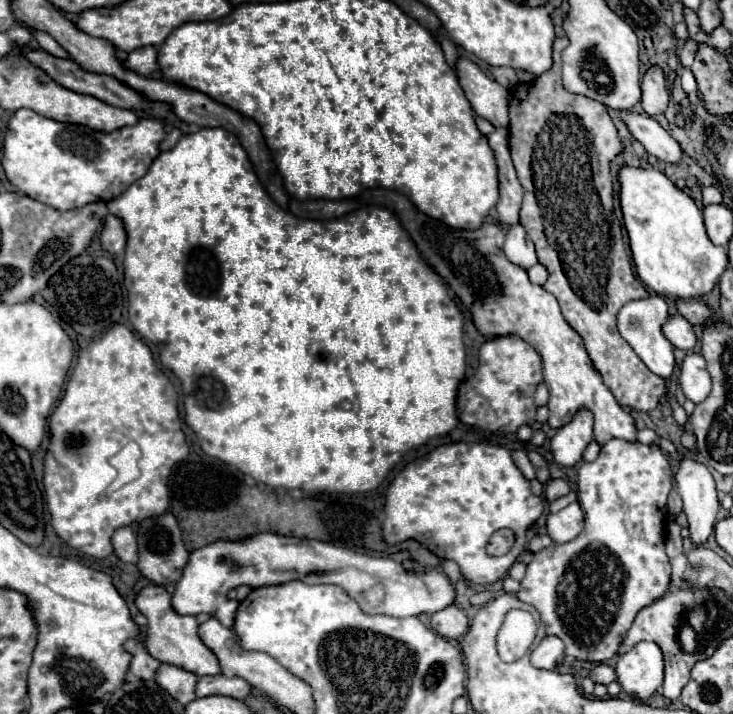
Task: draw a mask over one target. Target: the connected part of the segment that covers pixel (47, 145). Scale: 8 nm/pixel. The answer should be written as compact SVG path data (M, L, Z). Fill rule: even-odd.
M21 108L13 112L7 124L1 166L7 180L29 198L55 210L81 208L123 194L147 172L151 160L159 156L159 144L163 138L163 122L155 118L141 118L135 126L123 126L107 134L87 126L43 118L33 110Z

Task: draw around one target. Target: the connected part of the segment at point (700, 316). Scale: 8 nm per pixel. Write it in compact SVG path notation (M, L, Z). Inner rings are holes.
M679 300L677 306L691 324L705 324L711 318L709 308L701 300Z

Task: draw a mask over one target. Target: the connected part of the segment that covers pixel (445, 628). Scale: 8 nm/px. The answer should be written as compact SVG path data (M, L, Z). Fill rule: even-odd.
M449 606L431 616L431 628L445 638L461 638L467 632L469 622L461 608Z

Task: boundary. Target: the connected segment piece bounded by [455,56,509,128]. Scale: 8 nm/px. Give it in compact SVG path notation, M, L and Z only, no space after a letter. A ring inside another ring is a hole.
M465 56L457 58L455 74L467 100L481 118L487 118L495 128L509 126L509 92L501 84L491 80L475 62Z

